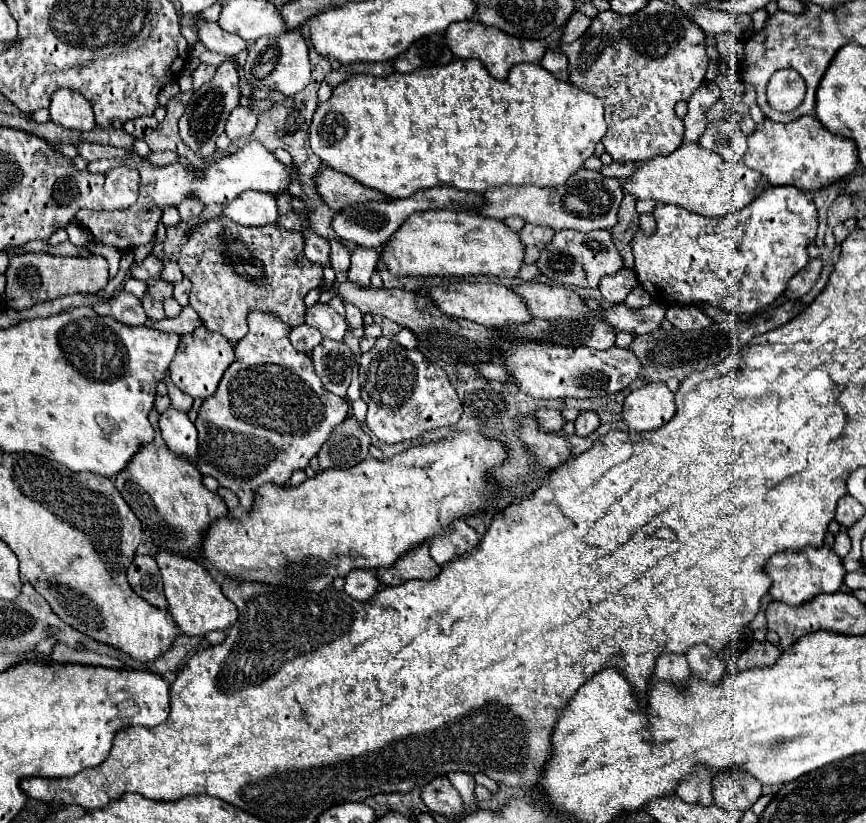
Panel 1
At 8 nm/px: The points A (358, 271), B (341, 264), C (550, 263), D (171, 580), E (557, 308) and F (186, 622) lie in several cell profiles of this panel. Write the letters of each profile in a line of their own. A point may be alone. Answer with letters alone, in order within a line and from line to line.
A
B
C
D F
E

